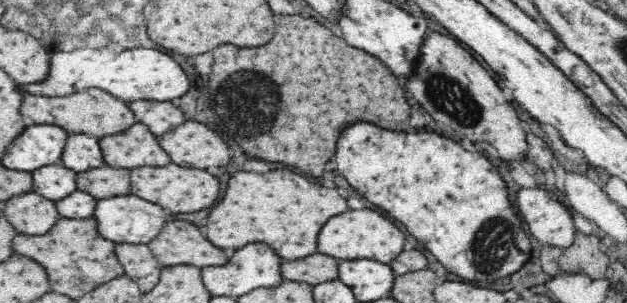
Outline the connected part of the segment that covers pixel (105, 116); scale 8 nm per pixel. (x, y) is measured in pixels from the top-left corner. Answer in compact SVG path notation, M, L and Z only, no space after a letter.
M84 89L82 92L72 93L63 97L47 97L39 95L25 95L21 103L21 115L33 119L33 123L49 123L59 125L65 131L73 133L87 133L95 137L113 135L125 131L129 125L137 123L129 105L103 89Z

